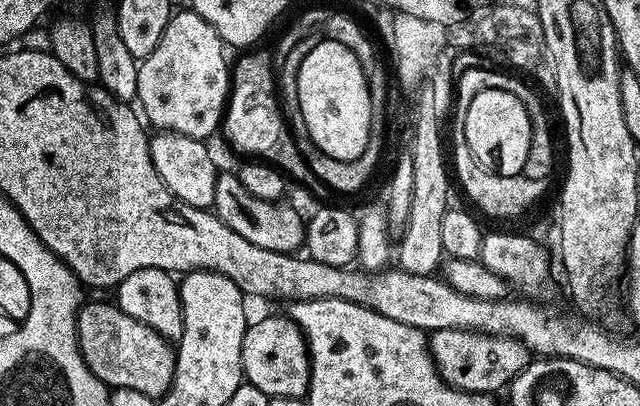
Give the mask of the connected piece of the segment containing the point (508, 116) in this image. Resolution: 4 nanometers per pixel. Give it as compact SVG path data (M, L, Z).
M499 85L484 86L483 91L473 97L469 113L465 113L463 128L465 141L469 141L469 149L478 163L502 175L523 174L531 148L531 119L513 93Z

